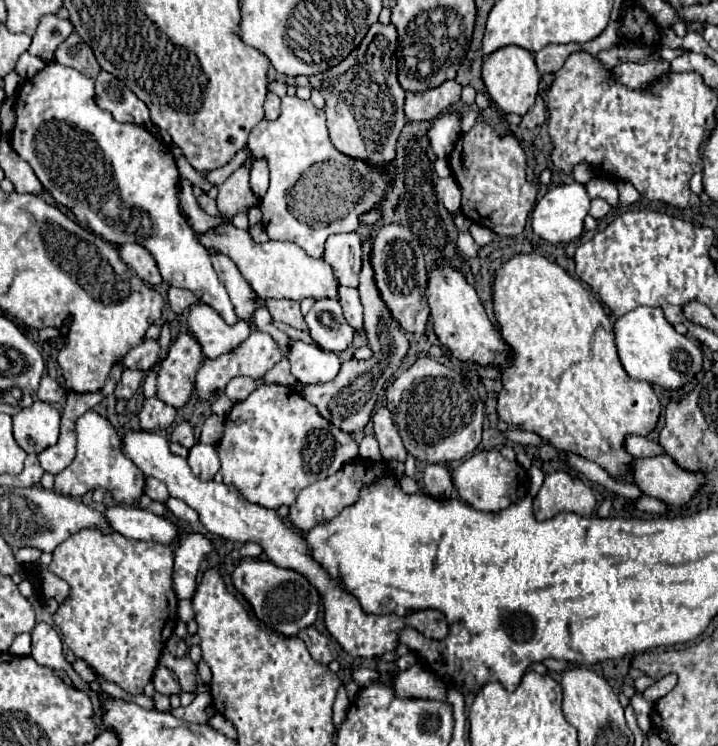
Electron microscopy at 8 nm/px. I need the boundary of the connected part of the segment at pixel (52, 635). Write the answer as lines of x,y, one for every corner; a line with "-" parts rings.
41,622
38,623
33,632
31,632
31,657
35,658
41,666
46,666
57,670
69,670
69,678
73,680
73,684
77,688
83,688
83,690
91,690
89,684
85,684
77,672
73,669
72,665
67,662
63,654
63,644
61,637
55,632
49,624

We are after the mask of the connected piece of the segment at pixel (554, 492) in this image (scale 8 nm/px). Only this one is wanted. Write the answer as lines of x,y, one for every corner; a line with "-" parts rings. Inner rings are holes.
567,472
549,474
539,494
533,498
533,512
541,522
553,518
559,512
593,516
595,508
597,500
593,496
593,490

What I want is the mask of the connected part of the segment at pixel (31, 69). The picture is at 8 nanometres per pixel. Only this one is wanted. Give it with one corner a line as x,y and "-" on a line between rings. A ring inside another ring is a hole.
25,52
25,54
21,54
15,72
17,72
23,80
27,80
27,78
35,76
39,70
43,70
43,66
45,66
45,62
43,62
41,58
35,58
35,56
31,56
29,52

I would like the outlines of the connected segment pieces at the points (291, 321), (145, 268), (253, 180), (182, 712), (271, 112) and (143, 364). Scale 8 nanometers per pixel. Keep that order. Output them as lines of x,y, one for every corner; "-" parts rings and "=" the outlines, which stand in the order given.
267,298
265,300
265,308
271,312
273,320
289,324
289,326
293,326
297,330
307,330
307,324
305,324
305,320
301,316
301,310
299,310
299,302
=
123,244
119,246
119,254
123,254
123,262
127,262
127,266
131,266
135,270
135,274
145,280
151,286
159,286
161,280
161,272
157,268
157,262
153,260
153,256
139,244
=
255,158
251,162
249,182
251,190
253,190
253,194
257,198
261,198
267,192
267,186
269,186
269,168
267,168
267,162
263,158
=
207,692
203,694
197,694
197,698
185,708
173,708
171,714
175,714
177,718
183,718
185,722
191,722
191,724
207,724
207,714
205,714
205,708
211,704
211,696
=
269,92
267,100
265,100
265,120
277,120
279,118
279,112
281,112
279,104
281,104
279,96
273,94
273,92
=
145,340
143,344
139,344
131,352
127,352
127,356
121,360
121,364
123,364
123,370
147,372
157,362
157,356
159,356
159,342

